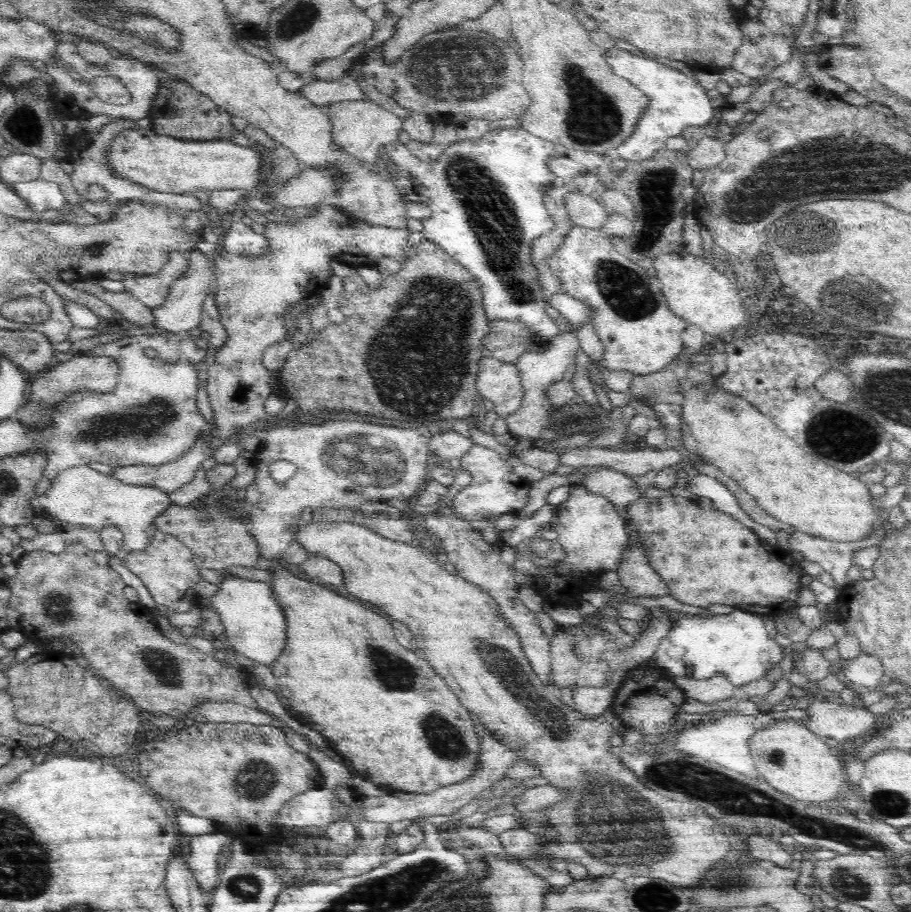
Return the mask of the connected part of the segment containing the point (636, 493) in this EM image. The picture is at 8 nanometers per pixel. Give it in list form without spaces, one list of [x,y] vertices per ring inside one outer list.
[[[609,469],[586,473],[580,486],[598,496],[605,496],[623,513],[625,512],[623,508],[628,507],[630,502],[643,497],[641,489],[632,477]]]

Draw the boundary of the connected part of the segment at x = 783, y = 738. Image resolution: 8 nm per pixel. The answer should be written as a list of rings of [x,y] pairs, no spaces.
[[[778,719],[774,724],[758,730],[750,742],[748,742],[753,761],[756,763],[760,777],[763,778],[774,789],[795,798],[798,801],[810,802],[823,805],[828,800],[839,799],[845,791],[843,785],[846,780],[846,773],[842,771],[840,760],[831,748],[819,736],[816,736],[806,725],[798,719]]]

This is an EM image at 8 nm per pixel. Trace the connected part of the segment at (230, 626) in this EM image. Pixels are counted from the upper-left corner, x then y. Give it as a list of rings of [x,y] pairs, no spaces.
[[[236,576],[224,578],[218,586],[221,589],[211,598],[211,606],[220,616],[227,642],[256,664],[270,667],[286,646],[287,632],[286,617],[272,587],[268,582],[250,581]]]

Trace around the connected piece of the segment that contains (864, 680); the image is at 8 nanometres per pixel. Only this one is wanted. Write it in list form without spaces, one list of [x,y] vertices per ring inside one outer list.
[[[861,653],[853,659],[847,659],[841,663],[842,674],[847,680],[870,690],[881,684],[884,667],[881,660],[871,654]]]

